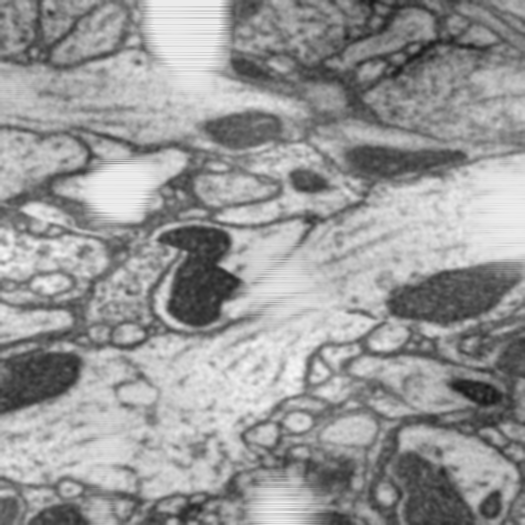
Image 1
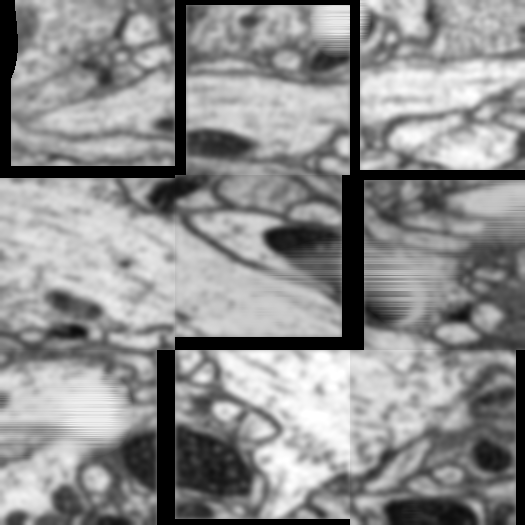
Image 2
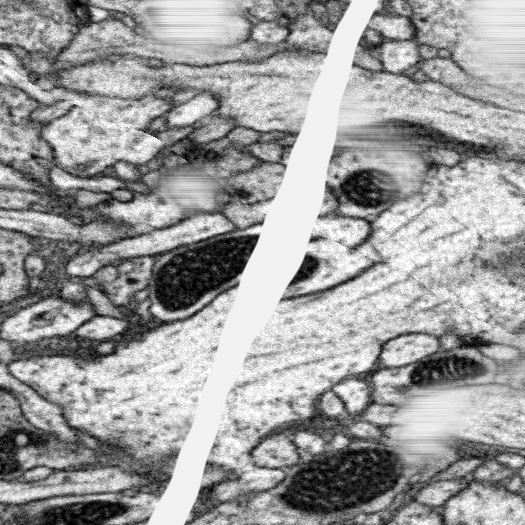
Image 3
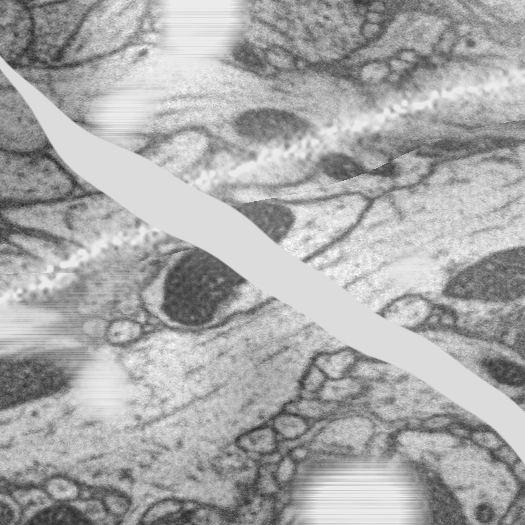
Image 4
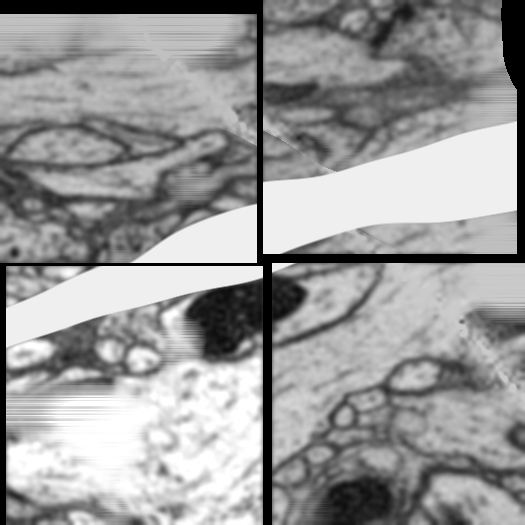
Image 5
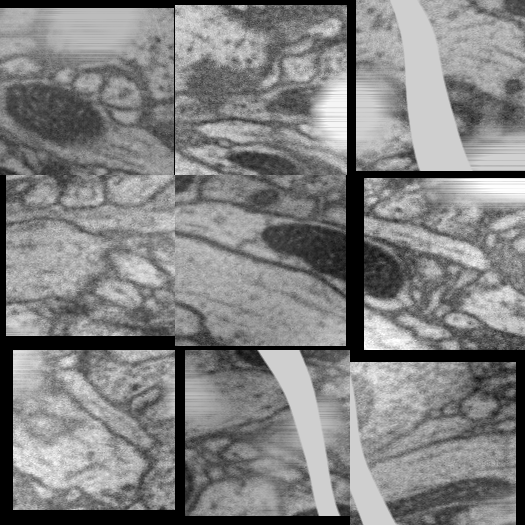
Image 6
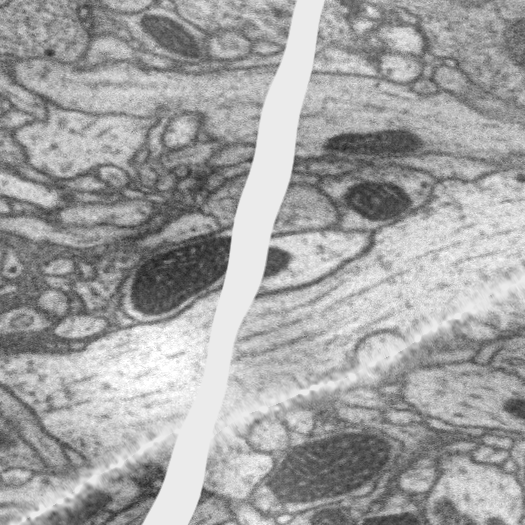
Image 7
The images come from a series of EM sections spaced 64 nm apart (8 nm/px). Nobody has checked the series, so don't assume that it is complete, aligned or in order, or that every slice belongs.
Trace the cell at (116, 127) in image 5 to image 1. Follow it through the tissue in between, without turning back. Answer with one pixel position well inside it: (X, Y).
(111, 150)

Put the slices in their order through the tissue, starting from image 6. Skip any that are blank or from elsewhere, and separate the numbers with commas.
6, 3, 7, 2, 5, 4, 1

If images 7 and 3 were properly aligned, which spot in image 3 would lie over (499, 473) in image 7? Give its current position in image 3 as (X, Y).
(509, 488)

